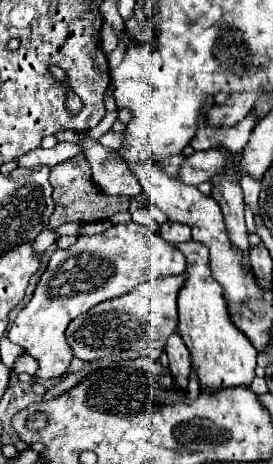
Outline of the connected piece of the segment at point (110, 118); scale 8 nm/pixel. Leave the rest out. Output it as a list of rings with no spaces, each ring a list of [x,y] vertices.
[[[107,112],[107,116],[95,126],[95,128],[91,128],[89,132],[85,132],[87,136],[93,136],[93,138],[101,138],[103,134],[107,134],[109,130],[111,130],[111,126],[113,126],[113,122],[117,120],[117,112]]]

